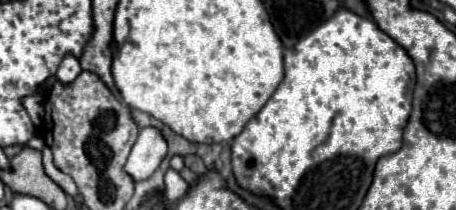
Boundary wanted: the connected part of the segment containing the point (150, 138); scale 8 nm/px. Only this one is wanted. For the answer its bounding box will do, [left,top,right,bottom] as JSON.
[126,125,168,181]

